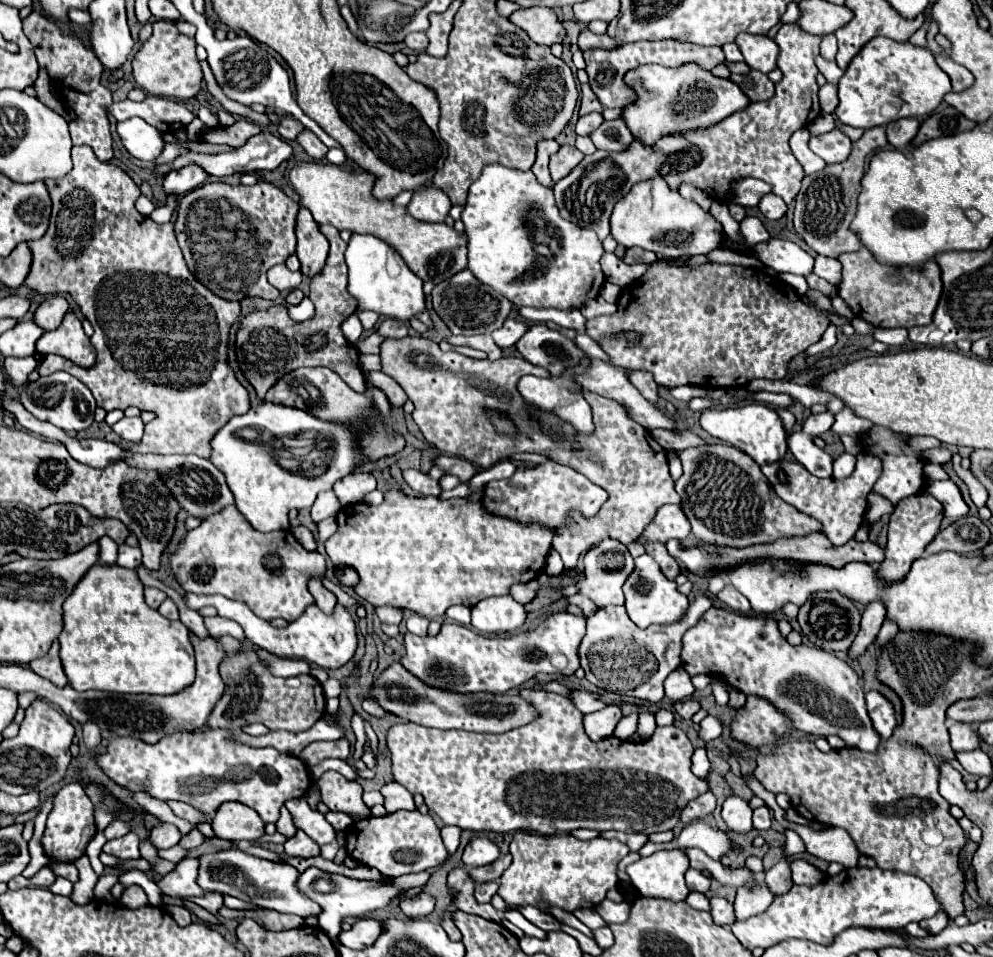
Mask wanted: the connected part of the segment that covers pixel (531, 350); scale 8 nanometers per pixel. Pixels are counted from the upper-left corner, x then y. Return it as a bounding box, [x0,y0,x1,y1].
[515,324,583,376]

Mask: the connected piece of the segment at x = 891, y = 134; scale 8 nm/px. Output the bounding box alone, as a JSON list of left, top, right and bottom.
[887,118,919,150]

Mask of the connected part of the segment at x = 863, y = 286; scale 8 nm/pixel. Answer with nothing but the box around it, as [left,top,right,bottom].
[837,248,943,328]

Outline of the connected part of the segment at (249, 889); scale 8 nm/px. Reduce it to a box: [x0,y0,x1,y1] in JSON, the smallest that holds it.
[197,848,319,916]

